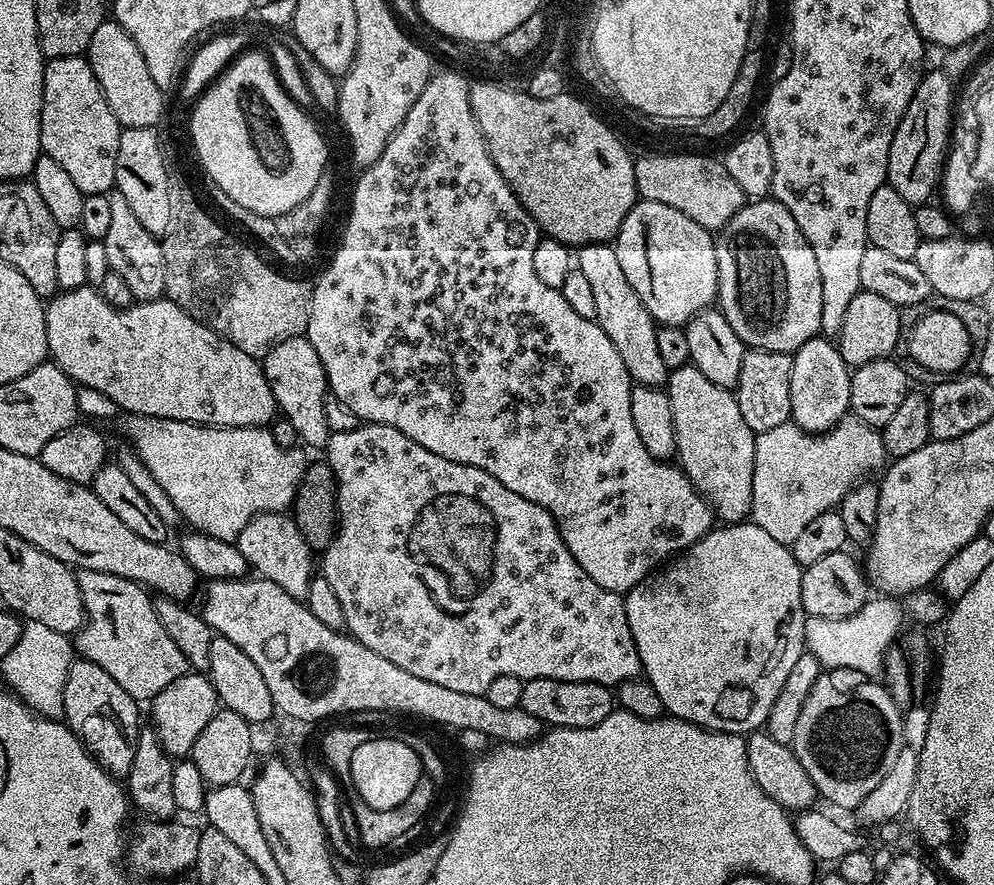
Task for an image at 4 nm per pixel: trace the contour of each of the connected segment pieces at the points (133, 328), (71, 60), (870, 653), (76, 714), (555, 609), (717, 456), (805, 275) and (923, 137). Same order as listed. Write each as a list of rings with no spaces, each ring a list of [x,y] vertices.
[[[85,286],[69,292],[61,291],[51,297],[47,301],[44,317],[46,318],[46,342],[51,363],[57,364],[79,387],[98,390],[99,393],[106,394],[111,402],[117,404],[121,413],[170,418],[191,424],[203,424],[210,428],[262,428],[271,425],[272,421],[277,419],[276,399],[266,382],[266,374],[261,361],[255,356],[246,354],[246,350],[238,350],[238,346],[234,346],[225,336],[219,336],[214,329],[207,328],[201,320],[195,320],[193,316],[186,314],[186,310],[182,310],[182,306],[178,306],[170,299],[133,302],[129,308],[115,308],[110,306],[110,302],[106,302],[106,298],[100,295],[95,287]]]
[[[67,56],[66,58],[54,58],[48,60],[44,65],[44,93],[42,94],[42,118],[40,119],[40,147],[43,155],[54,158],[54,162],[58,162],[62,166],[62,170],[66,170],[66,174],[70,174],[78,190],[82,190],[85,196],[93,196],[94,194],[108,194],[116,187],[116,159],[118,158],[118,142],[120,141],[120,133],[122,129],[118,118],[114,118],[114,110],[110,110],[110,102],[106,102],[106,98],[102,94],[102,86],[98,86],[98,78],[94,78],[94,70],[90,70],[90,62],[84,56]]]
[[[880,594],[875,598],[870,598],[854,614],[846,618],[818,618],[817,616],[808,616],[804,622],[804,646],[807,655],[818,658],[821,669],[849,668],[850,670],[860,671],[862,675],[875,677],[876,671],[883,669],[886,664],[886,657],[893,647],[896,635],[900,632],[900,626],[903,624],[906,614],[900,609],[901,601],[896,598],[889,598],[887,595]]]
[[[83,658],[73,659],[66,674],[66,690],[62,694],[64,703],[63,723],[67,724],[88,750],[88,755],[97,760],[111,776],[127,778],[134,762],[134,750],[142,727],[141,705],[102,666]]]
[[[362,422],[354,430],[333,432],[328,437],[326,455],[326,463],[332,467],[336,479],[338,527],[336,537],[322,553],[322,575],[326,582],[330,582],[338,598],[338,606],[342,606],[347,631],[362,642],[362,646],[374,650],[374,654],[382,654],[382,658],[394,662],[394,666],[406,670],[406,674],[414,674],[414,678],[426,678],[426,682],[447,686],[449,690],[479,696],[490,690],[490,682],[494,682],[494,678],[503,676],[522,681],[554,678],[562,682],[618,686],[641,675],[638,650],[626,622],[624,596],[598,586],[598,582],[594,582],[594,578],[590,578],[590,574],[574,562],[574,554],[570,554],[566,542],[562,542],[562,534],[554,518],[542,506],[522,498],[522,494],[514,494],[514,490],[506,490],[498,478],[490,478],[490,474],[486,474],[486,470],[478,470],[478,466],[466,466],[462,462],[450,462],[446,458],[438,458],[438,454],[430,454],[426,446],[418,446],[414,438],[406,438],[406,434],[402,434],[402,430],[394,430],[394,426]]]
[[[691,362],[669,371],[666,393],[676,435],[675,459],[696,491],[712,506],[721,521],[738,524],[752,514],[754,446],[758,436],[746,426],[742,410],[729,389],[710,382]]]
[[[756,198],[745,203],[738,214],[730,218],[728,225],[720,229],[715,242],[718,308],[744,345],[749,349],[795,354],[806,342],[821,335],[822,278],[818,278],[818,258],[814,258],[810,242],[806,242],[802,230],[798,230],[798,222],[794,222],[786,206],[771,198]]]
[[[942,70],[925,71],[921,75],[914,98],[906,106],[902,122],[890,142],[890,162],[886,183],[906,202],[913,206],[927,204],[933,199],[932,191],[942,184],[944,165],[950,151],[950,133],[954,128],[954,104],[952,108],[953,77]]]

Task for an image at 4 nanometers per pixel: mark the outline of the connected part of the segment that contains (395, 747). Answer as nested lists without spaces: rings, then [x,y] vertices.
[[[380,736],[363,742],[354,750],[354,756],[350,759],[350,781],[354,786],[355,795],[362,798],[374,810],[383,812],[395,812],[406,798],[418,786],[422,778],[421,763],[418,754],[407,744],[404,738],[395,740],[392,736]]]

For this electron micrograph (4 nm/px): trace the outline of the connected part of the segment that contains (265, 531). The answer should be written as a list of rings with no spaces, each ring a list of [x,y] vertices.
[[[284,512],[260,513],[237,536],[236,545],[246,558],[249,567],[259,577],[274,582],[291,597],[299,600],[307,597],[309,584],[314,575],[312,569],[314,553],[305,542],[291,515]]]

